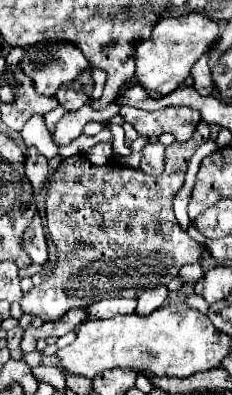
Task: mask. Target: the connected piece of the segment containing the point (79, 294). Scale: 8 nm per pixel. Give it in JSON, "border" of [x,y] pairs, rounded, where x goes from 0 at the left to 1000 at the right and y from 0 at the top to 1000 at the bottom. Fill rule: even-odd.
{"border":[[[862,309],[819,359],[750,357],[750,365],[720,370],[707,435],[681,451],[621,441],[603,425],[543,425],[483,410],[405,420],[362,400],[362,390],[267,405],[198,466],[198,562],[207,592],[250,638],[250,663],[233,689],[172,724],[147,724],[95,749],[95,790],[164,800],[181,815],[224,815],[267,805],[302,780],[388,775],[448,754],[595,754],[621,734],[724,719],[759,704],[793,668],[871,658],[871,643],[897,628],[828,608],[776,577],[741,537],[741,506],[797,461],[815,405],[845,377],[897,354],[897,344],[905,319]]]}

